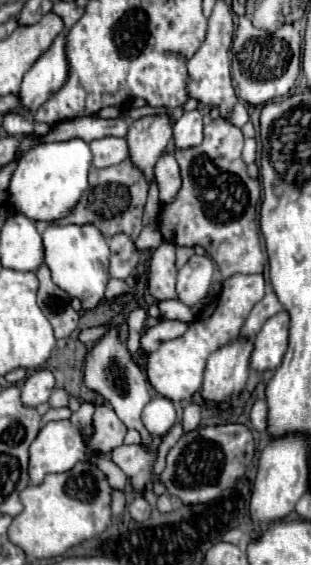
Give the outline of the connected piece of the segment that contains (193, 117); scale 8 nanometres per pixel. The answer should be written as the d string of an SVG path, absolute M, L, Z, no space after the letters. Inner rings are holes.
M192 110L174 124L174 142L176 148L190 148L202 142L202 112Z

